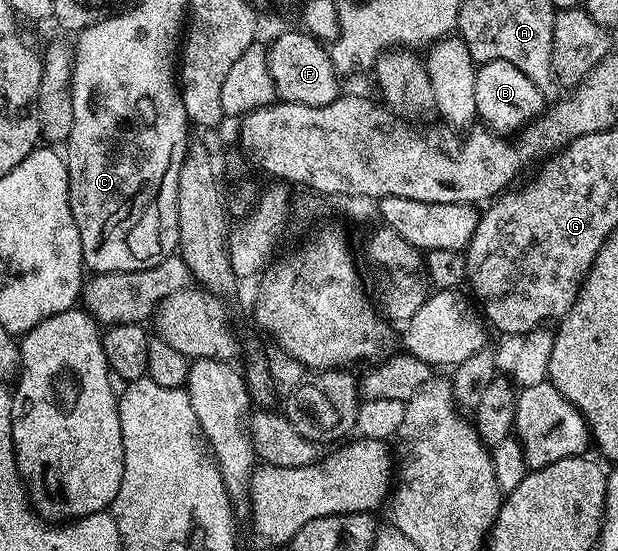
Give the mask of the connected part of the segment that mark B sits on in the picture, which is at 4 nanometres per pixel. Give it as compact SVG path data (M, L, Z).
M489 60L476 69L473 100L478 121L500 136L514 135L534 122L545 109L545 99L537 84L521 68L513 68L509 60Z

